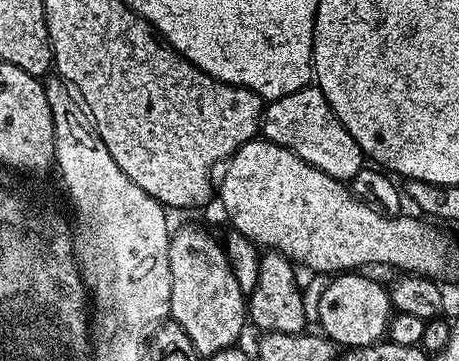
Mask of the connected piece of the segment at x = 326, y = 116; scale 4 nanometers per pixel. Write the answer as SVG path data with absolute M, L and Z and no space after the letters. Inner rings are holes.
M316 86L300 88L295 90L295 94L268 101L261 114L259 132L264 139L291 150L303 158L303 162L323 170L323 174L331 174L331 178L336 180L356 181L367 164L367 157L361 153L359 142L351 138L343 122L339 122L331 110L327 98Z

